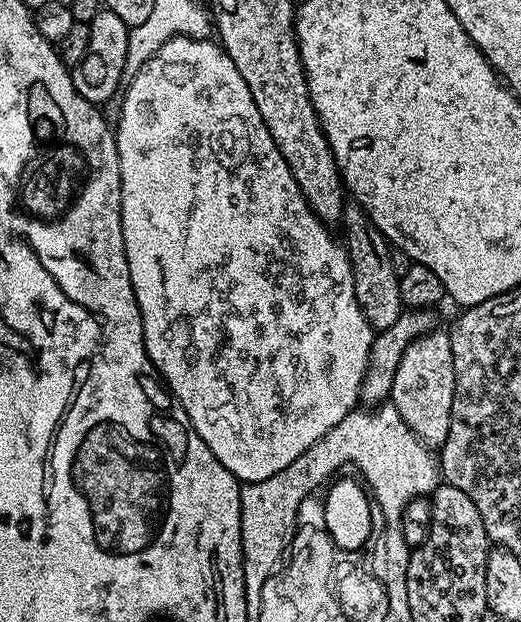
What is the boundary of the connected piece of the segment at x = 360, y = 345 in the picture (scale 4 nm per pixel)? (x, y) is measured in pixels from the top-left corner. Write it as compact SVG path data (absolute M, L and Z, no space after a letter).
M174 36L172 40L165 42L165 46L161 46L161 50L157 50L149 59L142 61L138 68L139 73L132 78L131 85L129 85L130 80L126 85L127 93L125 93L126 88L122 93L122 96L124 95L123 109L119 112L119 128L117 124L115 141L121 170L121 234L125 246L125 258L129 266L129 278L133 282L133 294L137 298L137 306L141 310L145 350L153 362L156 373L167 385L171 395L178 400L185 410L185 414L189 414L191 425L197 430L197 434L203 439L205 446L209 446L209 450L213 450L217 462L221 462L221 466L225 466L225 470L232 472L236 480L240 482L248 484L261 482L265 478L273 478L273 474L285 470L285 466L291 465L292 462L297 462L297 458L301 458L301 454L305 454L305 450L309 450L309 446L313 446L313 442L317 442L325 434L329 434L329 430L333 430L333 426L337 426L337 422L341 422L341 418L356 411L363 391L363 379L369 366L371 347L377 333L365 318L359 303L355 301L355 279L346 247L338 239L335 241L331 237L332 229L319 220L317 214L313 214L313 210L305 202L305 198L301 194L301 186L297 186L285 158L281 158L281 150L277 150L277 142L273 142L273 134L269 134L269 126L265 126L265 118L261 118L261 110L257 110L257 102L253 102L253 94L249 94L249 86L245 86L245 78L241 78L237 66L233 66L233 58L229 58L227 51L211 38L194 40L188 36Z

